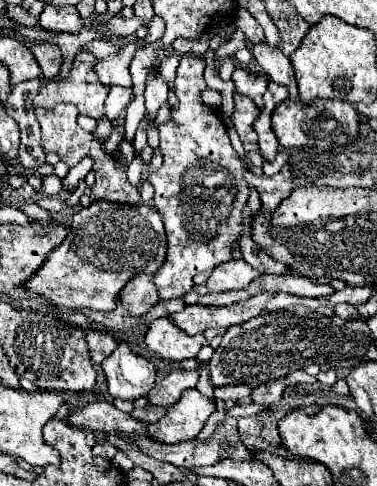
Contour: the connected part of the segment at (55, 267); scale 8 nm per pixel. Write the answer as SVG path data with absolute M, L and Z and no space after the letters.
M95 201L73 217L69 235L53 253L49 253L49 259L39 273L29 279L27 289L35 291L51 305L113 311L125 283L139 273L157 273L163 267L165 257L167 235L157 209L149 205L127 207L111 201Z

